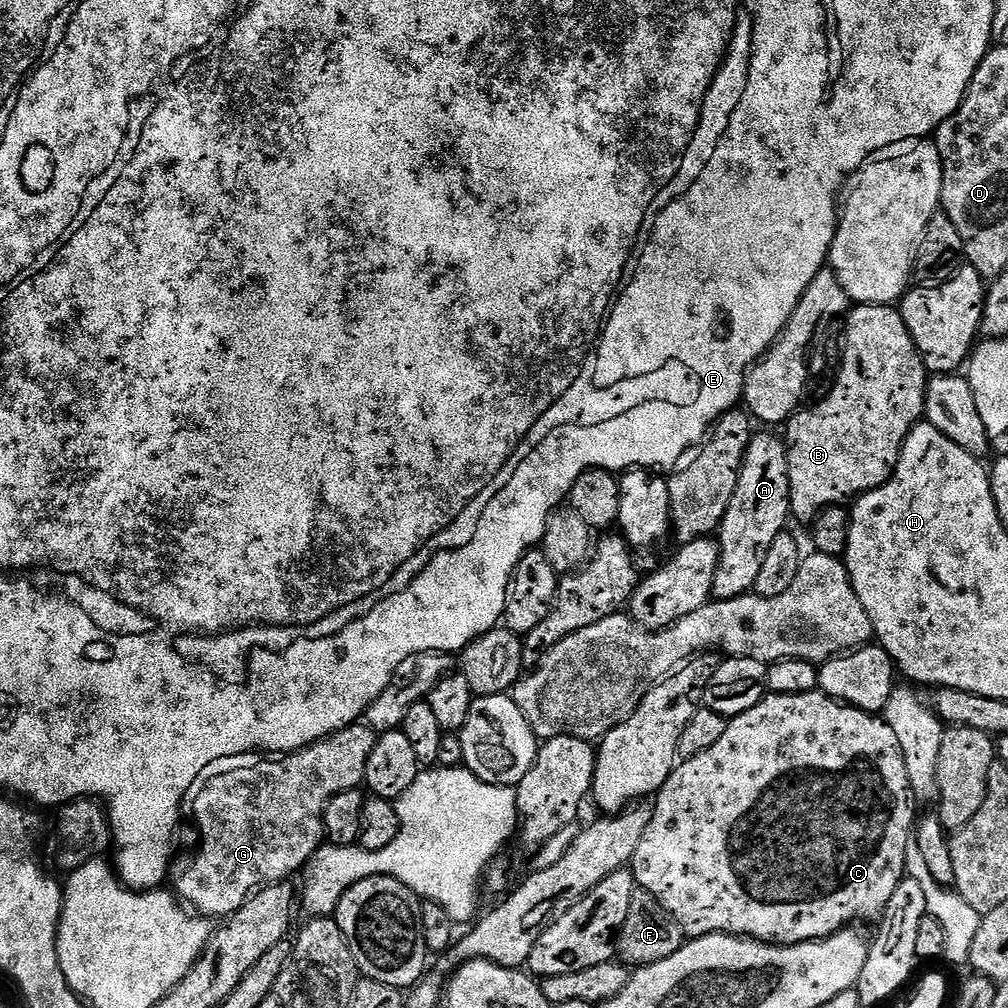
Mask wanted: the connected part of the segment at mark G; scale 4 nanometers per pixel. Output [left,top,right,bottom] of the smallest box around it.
[174,722,378,918]

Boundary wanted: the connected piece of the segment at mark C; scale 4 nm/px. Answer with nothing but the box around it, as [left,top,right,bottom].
[630,690,918,944]

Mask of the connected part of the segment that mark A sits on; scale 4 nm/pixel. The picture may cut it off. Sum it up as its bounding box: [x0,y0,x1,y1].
[712,430,792,600]

